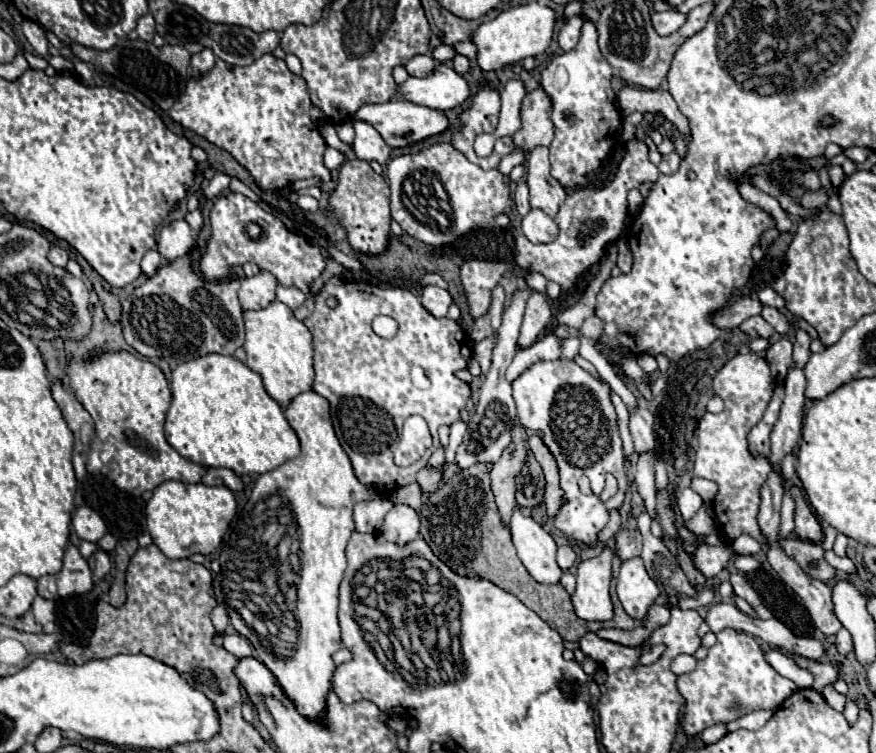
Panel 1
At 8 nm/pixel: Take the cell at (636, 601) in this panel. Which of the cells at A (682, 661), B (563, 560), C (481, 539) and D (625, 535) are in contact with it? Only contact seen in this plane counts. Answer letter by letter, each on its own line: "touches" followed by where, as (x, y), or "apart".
A: apart
B: apart
C: touches (628, 614)
D: touches (630, 558)

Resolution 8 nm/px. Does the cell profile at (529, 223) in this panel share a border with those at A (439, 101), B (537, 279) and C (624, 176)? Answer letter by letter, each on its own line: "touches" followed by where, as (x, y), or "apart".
A: apart
B: apart
C: touches (543, 242)

